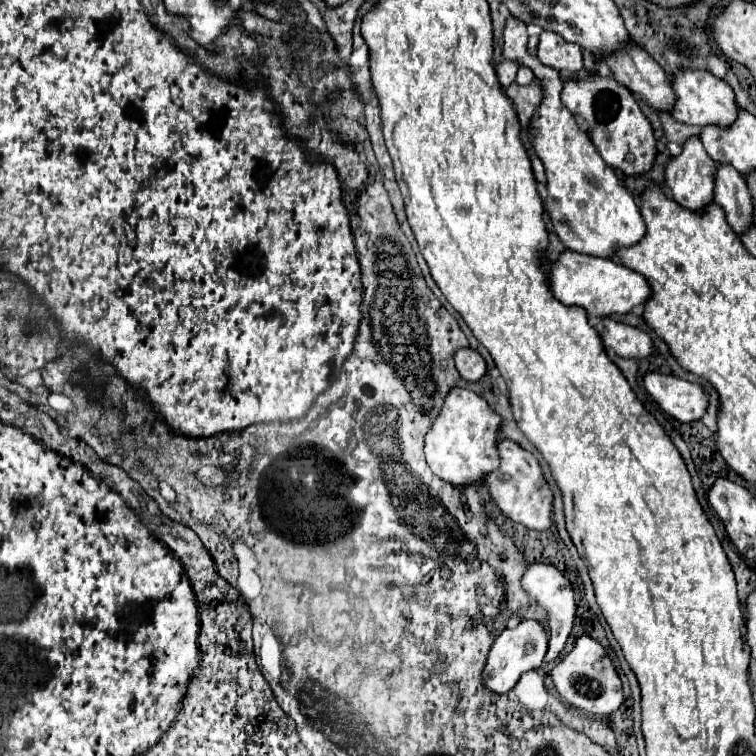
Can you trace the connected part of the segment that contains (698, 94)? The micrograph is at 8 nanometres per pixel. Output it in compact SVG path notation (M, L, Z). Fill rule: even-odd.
M688 70L680 72L672 78L672 88L678 96L678 102L674 104L672 118L684 124L692 126L718 126L718 128L730 128L738 116L738 104L734 100L734 90L720 78L716 78L710 72L704 70Z

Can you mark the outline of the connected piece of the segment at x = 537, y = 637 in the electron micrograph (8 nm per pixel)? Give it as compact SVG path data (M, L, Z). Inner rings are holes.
M524 620L516 628L506 628L494 640L494 644L490 648L488 662L486 662L486 668L482 674L484 686L498 694L512 690L524 672L536 670L542 664L546 650L548 650L548 636L546 636L546 630L540 626L540 622Z

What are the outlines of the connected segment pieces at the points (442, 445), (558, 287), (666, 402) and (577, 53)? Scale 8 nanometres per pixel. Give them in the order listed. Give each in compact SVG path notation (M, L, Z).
M452 388L444 400L442 412L426 434L426 462L432 472L454 488L468 488L484 482L486 474L498 468L498 432L500 432L500 414L496 414L488 402L474 394L472 390Z
M572 250L562 252L556 266L550 270L550 288L562 304L580 306L590 316L600 318L614 314L628 314L632 312L634 306L640 306L650 298L650 284L642 274L626 266L620 266L612 260L586 256Z
M650 372L644 376L644 386L658 406L680 422L700 420L708 408L706 390L700 384L686 382L678 376Z
M542 32L538 44L538 58L542 64L558 72L580 72L582 70L582 50L578 44L568 44L562 36L554 32Z

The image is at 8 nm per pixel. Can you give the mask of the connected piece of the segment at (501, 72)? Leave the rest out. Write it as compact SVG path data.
M505 60L502 63L495 65L496 73L499 82L503 88L508 87L516 77L516 62Z

